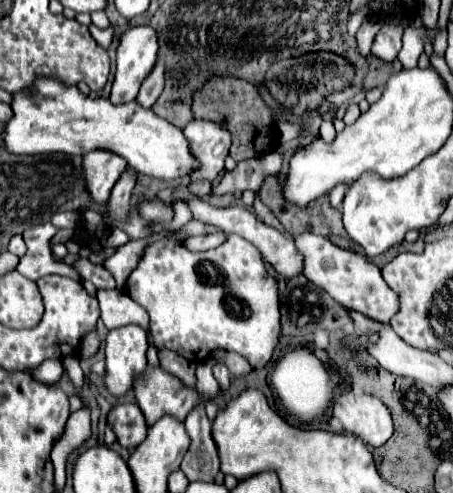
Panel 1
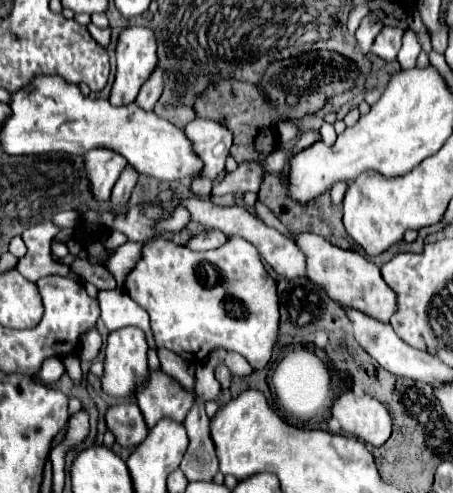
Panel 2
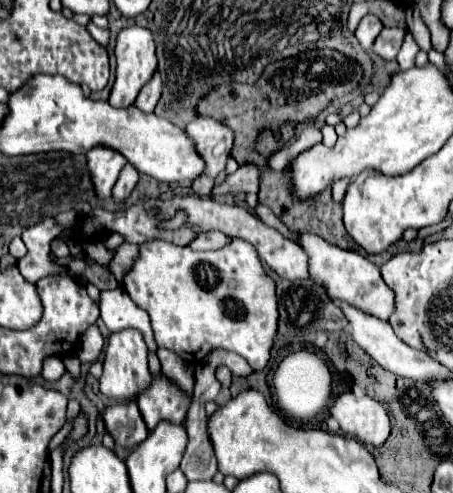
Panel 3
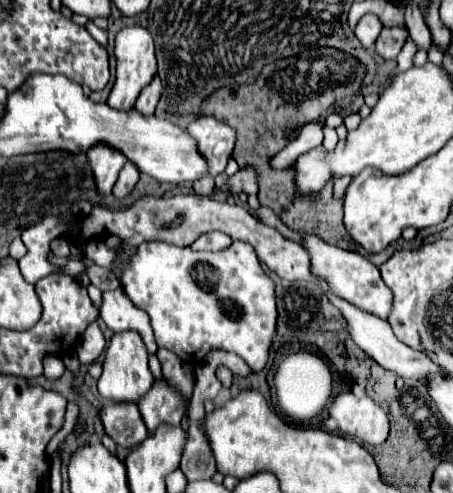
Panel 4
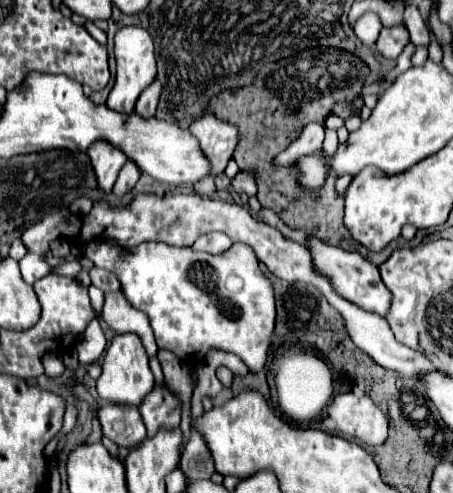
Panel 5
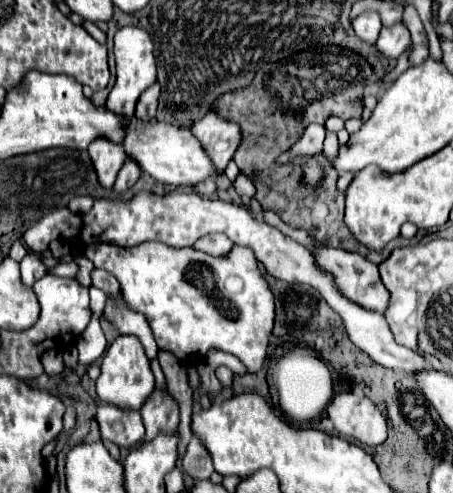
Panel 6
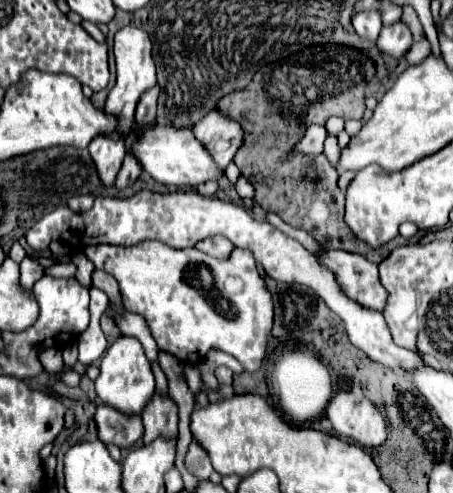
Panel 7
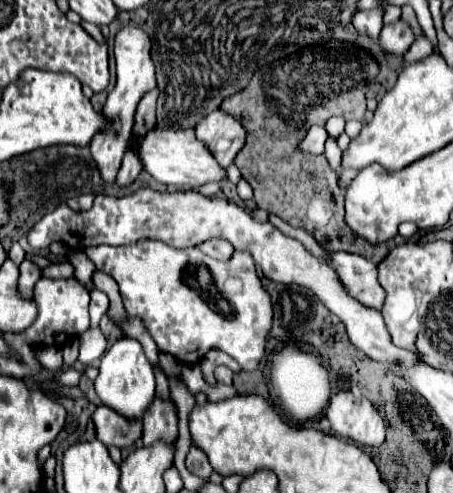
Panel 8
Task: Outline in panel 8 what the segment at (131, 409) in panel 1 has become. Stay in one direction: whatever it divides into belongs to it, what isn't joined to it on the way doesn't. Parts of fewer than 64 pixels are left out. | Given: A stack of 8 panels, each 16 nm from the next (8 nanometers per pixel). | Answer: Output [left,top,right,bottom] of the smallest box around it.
[92,406,142,448]

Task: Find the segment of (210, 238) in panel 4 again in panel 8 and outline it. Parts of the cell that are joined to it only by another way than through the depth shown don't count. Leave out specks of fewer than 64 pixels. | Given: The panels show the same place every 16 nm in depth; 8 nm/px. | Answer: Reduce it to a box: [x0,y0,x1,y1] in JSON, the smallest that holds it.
[198,240,232,262]

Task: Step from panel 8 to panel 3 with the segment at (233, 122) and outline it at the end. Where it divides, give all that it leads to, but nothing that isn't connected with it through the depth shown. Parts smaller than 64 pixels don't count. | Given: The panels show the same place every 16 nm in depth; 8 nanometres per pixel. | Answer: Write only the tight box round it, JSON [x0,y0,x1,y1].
[186,116,234,178]

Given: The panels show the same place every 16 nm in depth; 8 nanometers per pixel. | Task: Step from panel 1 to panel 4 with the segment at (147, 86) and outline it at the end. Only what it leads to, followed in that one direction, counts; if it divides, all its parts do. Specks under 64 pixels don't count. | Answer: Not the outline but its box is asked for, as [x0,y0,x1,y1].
[136,76,162,116]

